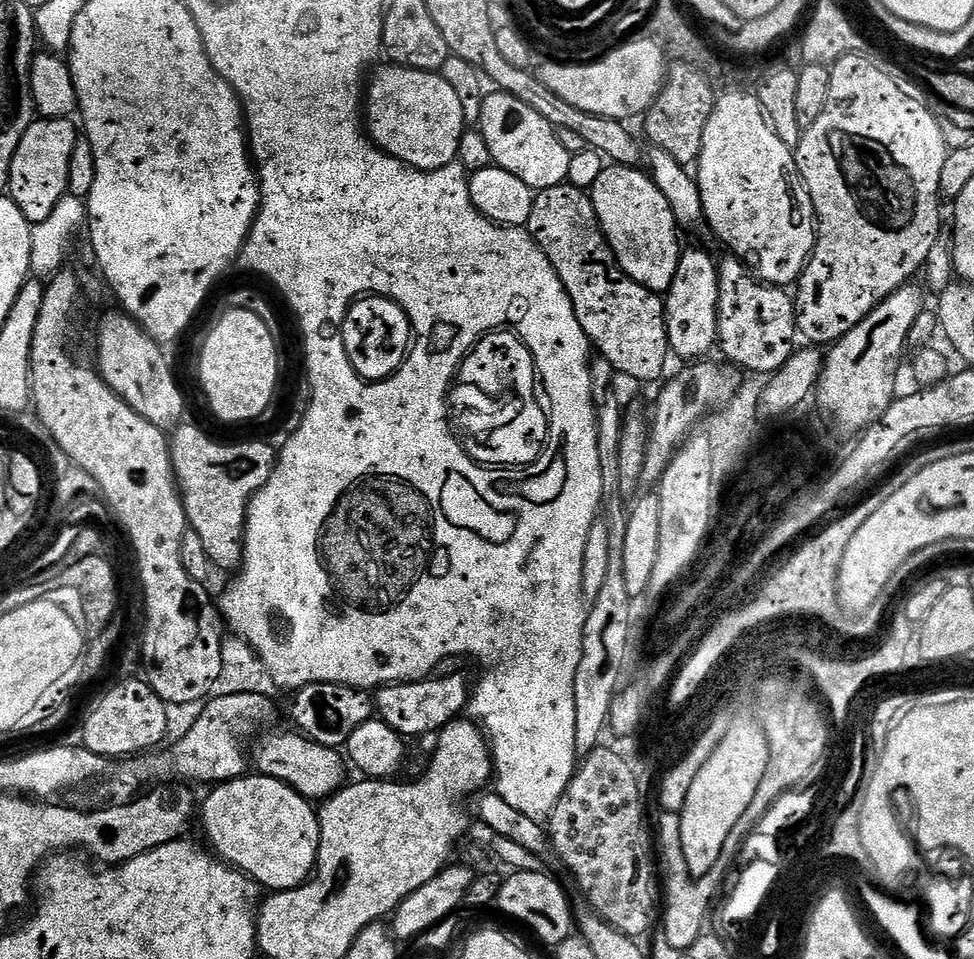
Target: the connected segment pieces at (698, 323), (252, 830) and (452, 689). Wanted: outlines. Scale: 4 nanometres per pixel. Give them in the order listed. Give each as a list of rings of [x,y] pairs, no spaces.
[[[704,246],[696,248],[685,247],[680,253],[678,270],[674,274],[674,282],[670,282],[670,290],[663,297],[664,317],[666,318],[666,334],[668,346],[673,357],[681,356],[684,362],[696,362],[707,354],[711,348],[715,349],[718,344],[716,331],[720,325],[722,315],[720,309],[720,269],[717,257],[708,253],[709,249]]]
[[[249,774],[215,785],[200,806],[200,823],[209,840],[209,847],[225,863],[259,884],[267,891],[284,891],[299,888],[316,867],[316,855],[320,845],[320,817],[317,809],[304,796],[300,796],[281,780],[269,776]]]
[[[436,676],[431,678],[421,678],[419,680],[409,680],[402,684],[386,684],[379,689],[374,696],[374,712],[379,719],[390,726],[399,736],[411,738],[411,736],[424,736],[427,732],[431,734],[439,733],[440,729],[451,724],[467,709],[470,699],[470,680],[464,676]]]

